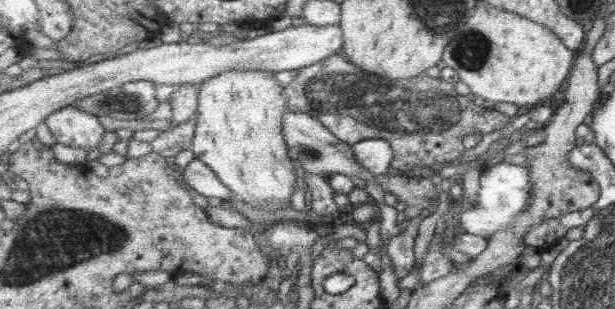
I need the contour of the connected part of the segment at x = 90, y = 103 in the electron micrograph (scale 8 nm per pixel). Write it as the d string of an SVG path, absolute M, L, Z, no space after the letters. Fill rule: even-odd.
M135 81L113 87L106 93L80 99L71 105L99 116L102 120L142 120L160 108L158 86L151 81Z

